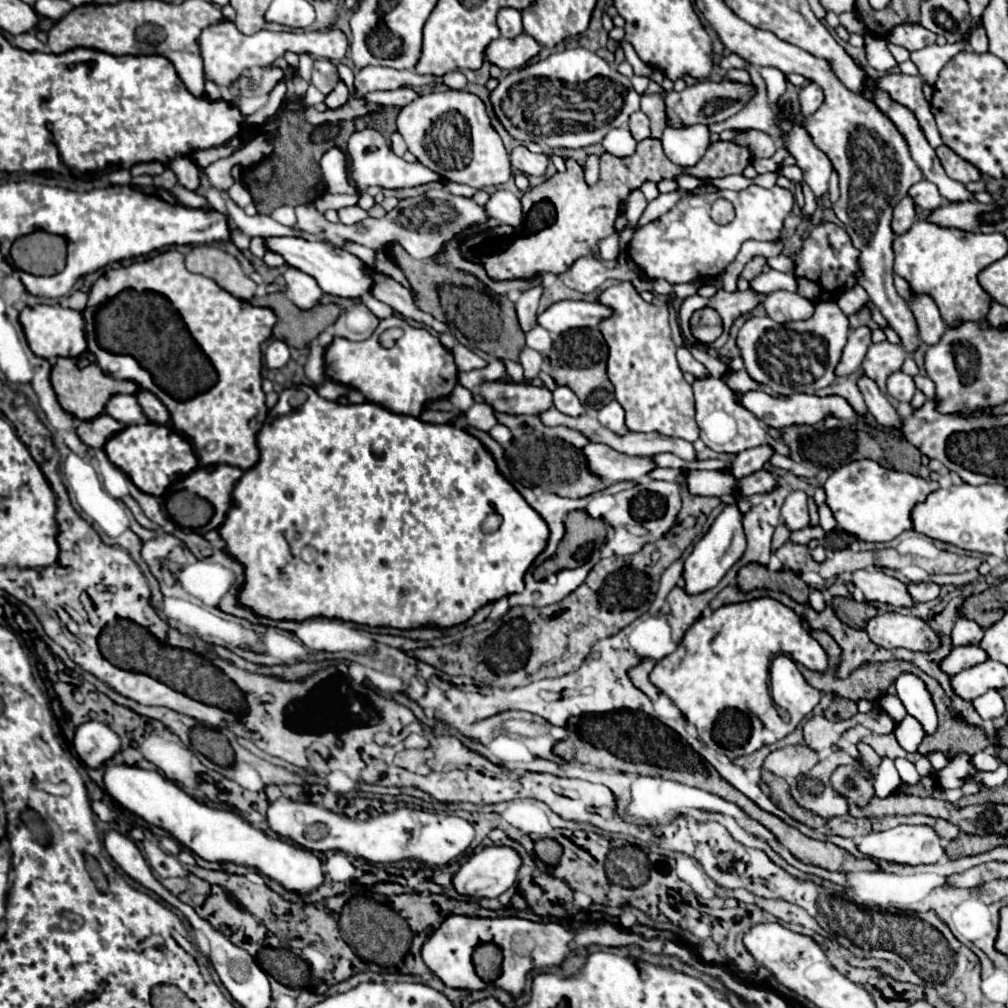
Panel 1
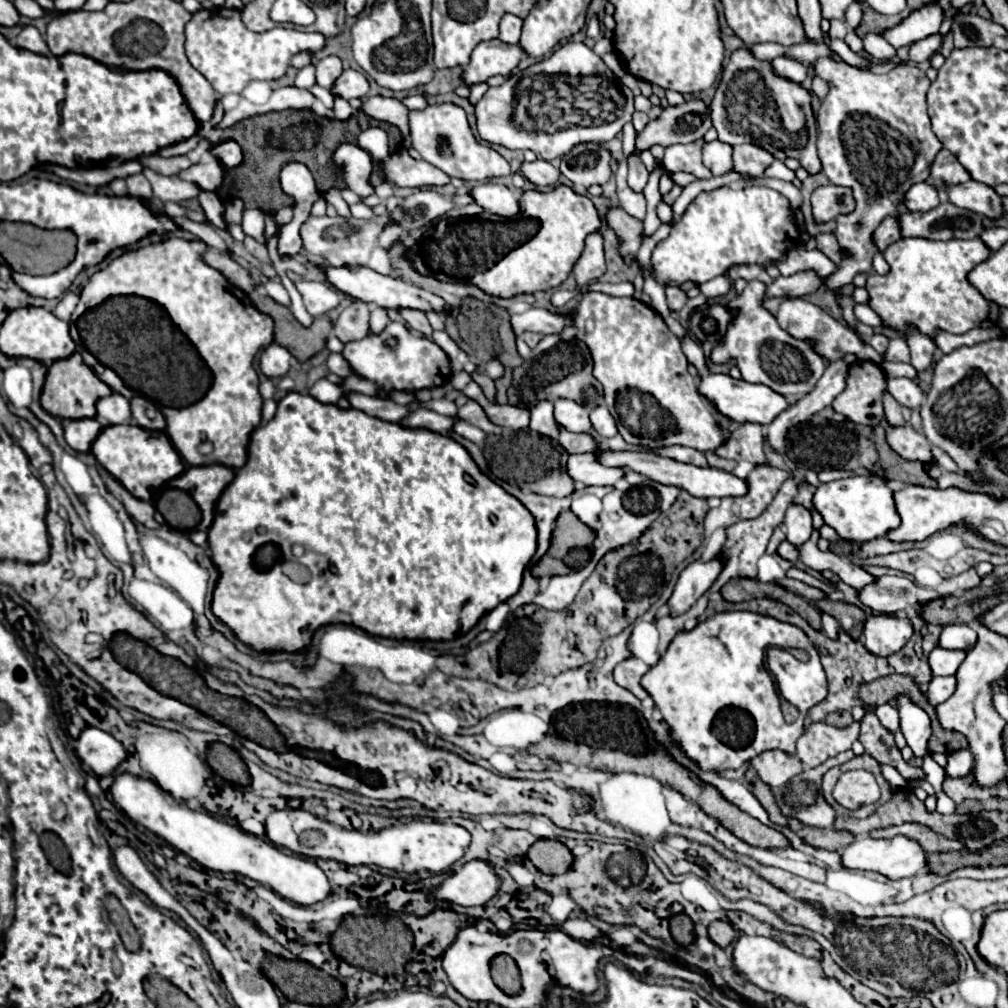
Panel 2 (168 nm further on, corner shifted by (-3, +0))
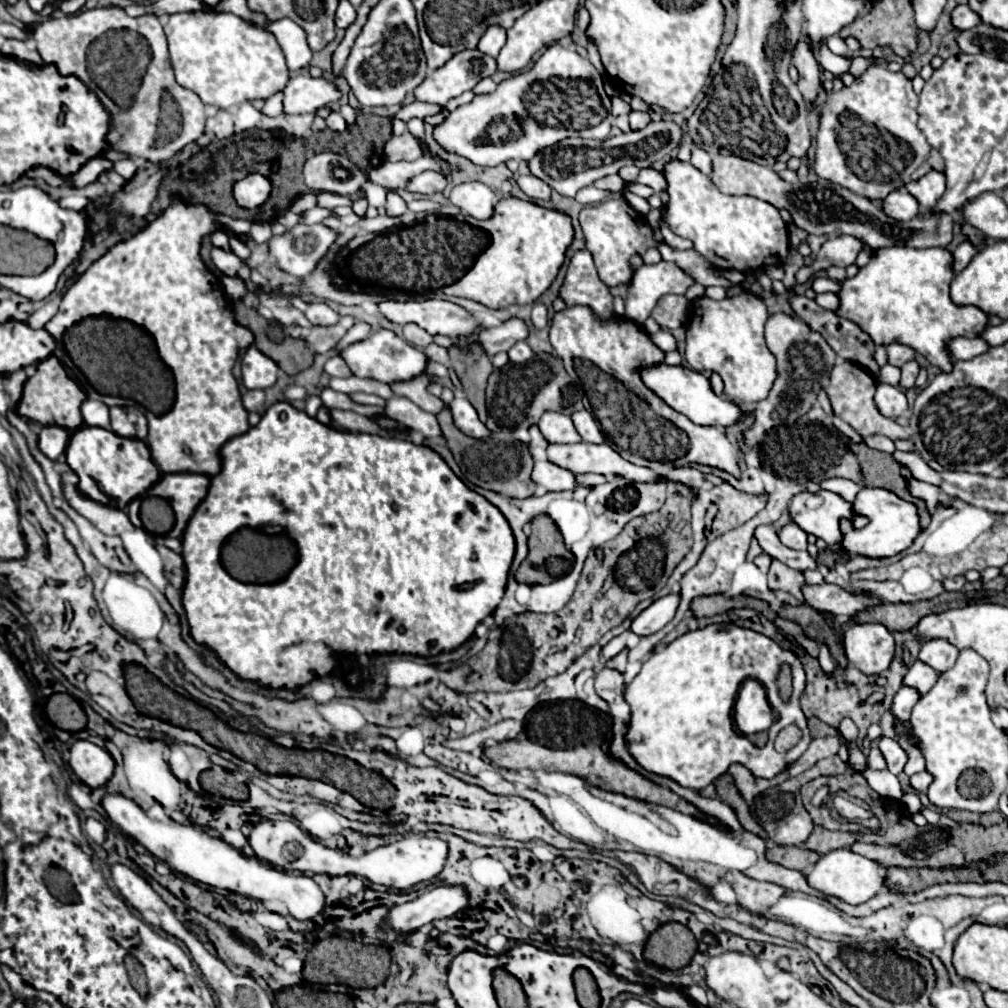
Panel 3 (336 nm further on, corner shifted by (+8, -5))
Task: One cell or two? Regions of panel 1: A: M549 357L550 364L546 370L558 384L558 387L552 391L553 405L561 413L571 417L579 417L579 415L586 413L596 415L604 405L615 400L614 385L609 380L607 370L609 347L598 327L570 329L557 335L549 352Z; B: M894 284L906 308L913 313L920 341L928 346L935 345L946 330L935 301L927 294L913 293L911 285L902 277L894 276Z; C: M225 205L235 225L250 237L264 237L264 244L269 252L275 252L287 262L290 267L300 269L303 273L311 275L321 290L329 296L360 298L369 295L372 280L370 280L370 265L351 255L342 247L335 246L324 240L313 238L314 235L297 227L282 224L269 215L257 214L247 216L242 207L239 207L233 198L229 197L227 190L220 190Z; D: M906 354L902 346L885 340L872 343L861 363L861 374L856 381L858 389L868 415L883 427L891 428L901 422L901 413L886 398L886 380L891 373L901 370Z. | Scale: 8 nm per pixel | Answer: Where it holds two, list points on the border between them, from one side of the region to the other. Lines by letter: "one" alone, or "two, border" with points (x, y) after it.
A: two, border (558, 385), (566, 384), (587, 412)
B: one
C: two, border (264, 237), (290, 235), (306, 239), (313, 238)
D: two, border (861, 373), (866, 374), (885, 394)

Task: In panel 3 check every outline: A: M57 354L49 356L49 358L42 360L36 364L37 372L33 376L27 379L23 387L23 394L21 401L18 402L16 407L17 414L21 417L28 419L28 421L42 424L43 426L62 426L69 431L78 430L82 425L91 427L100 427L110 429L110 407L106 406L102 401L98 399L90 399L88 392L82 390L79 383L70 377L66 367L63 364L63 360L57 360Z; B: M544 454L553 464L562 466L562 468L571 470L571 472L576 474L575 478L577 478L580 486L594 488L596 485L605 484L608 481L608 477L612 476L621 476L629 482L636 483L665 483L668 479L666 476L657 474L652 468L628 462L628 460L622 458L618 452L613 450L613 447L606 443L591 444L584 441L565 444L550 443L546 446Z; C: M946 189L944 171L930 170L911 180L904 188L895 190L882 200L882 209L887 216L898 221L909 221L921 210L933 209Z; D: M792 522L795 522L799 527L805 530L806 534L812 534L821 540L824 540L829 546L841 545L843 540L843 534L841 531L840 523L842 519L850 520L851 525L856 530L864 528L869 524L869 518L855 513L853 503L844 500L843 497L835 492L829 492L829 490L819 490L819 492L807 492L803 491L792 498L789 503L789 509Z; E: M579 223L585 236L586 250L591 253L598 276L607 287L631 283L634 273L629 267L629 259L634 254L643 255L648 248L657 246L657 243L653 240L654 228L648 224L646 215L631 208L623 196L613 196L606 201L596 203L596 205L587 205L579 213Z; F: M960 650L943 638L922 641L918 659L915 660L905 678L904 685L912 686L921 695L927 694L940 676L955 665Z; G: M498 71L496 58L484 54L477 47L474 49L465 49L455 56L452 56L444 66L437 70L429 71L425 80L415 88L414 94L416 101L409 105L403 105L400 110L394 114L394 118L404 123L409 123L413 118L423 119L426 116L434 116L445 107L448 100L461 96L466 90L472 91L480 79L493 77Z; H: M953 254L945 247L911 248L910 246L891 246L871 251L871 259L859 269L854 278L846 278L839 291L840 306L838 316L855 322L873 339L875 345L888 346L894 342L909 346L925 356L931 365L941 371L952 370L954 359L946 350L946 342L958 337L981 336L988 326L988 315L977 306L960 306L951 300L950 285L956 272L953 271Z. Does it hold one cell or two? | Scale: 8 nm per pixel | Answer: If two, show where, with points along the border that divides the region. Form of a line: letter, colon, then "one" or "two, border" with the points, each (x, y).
A: two, border (88, 397), (80, 406), (80, 416), (84, 424)
B: two, border (576, 474), (590, 471), (602, 474), (607, 478)
C: two, border (904, 188), (916, 199), (921, 209)
D: one
E: one
F: two, border (918, 659), (920, 658), (939, 673)
G: two, border (416, 101), (437, 103), (442, 106)
H: one

